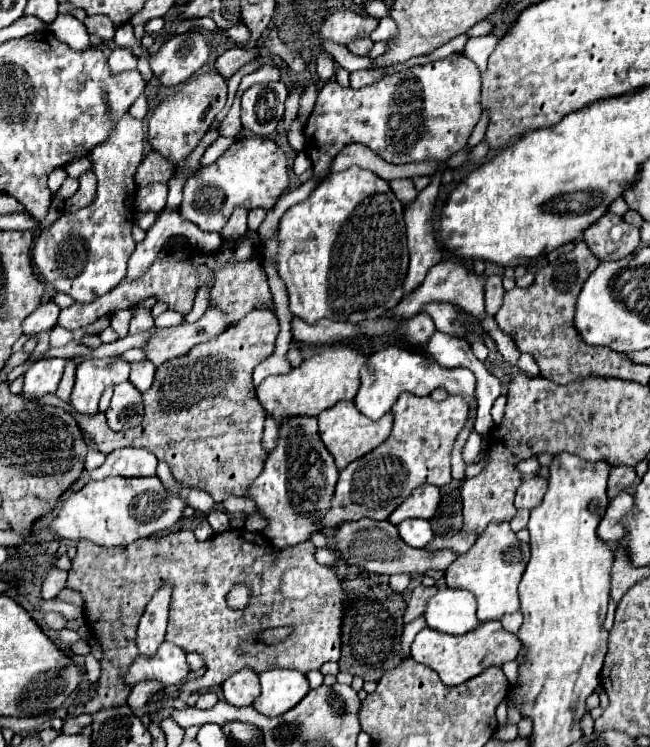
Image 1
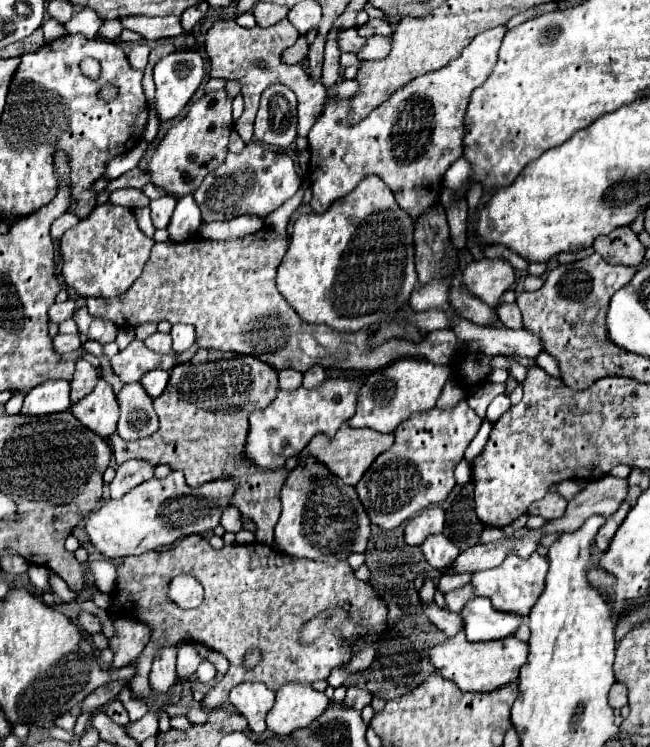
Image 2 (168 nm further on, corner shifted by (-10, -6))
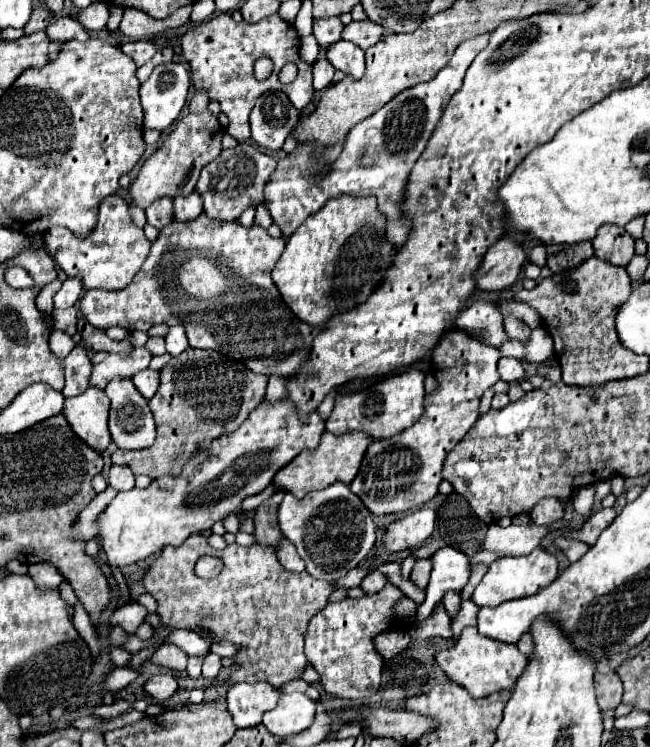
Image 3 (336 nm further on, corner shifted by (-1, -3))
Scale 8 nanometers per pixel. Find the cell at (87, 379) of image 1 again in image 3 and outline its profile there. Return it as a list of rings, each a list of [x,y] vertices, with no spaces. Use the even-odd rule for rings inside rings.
[[[89,387],[85,393],[69,397],[63,405],[63,415],[77,437],[81,437],[81,441],[85,441],[91,449],[103,453],[111,445],[107,427],[109,399],[105,391]]]

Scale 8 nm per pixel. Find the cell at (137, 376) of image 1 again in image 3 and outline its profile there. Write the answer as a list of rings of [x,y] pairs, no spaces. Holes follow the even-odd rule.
[[[153,369],[139,371],[133,375],[133,383],[145,399],[151,399],[159,387],[159,371],[153,371]]]

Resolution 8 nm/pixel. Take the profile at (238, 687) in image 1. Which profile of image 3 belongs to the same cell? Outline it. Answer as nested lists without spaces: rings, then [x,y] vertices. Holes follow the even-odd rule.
[[[237,683],[227,691],[227,709],[239,729],[261,723],[265,711],[275,709],[279,691],[269,683]]]

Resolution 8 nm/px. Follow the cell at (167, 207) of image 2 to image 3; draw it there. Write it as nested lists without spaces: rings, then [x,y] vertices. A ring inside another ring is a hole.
[[[161,197],[157,199],[147,211],[147,223],[163,229],[165,225],[169,225],[173,221],[173,199],[171,197]]]

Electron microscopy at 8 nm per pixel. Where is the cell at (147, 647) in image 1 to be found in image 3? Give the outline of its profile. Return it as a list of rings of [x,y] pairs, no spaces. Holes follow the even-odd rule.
[[[155,675],[145,683],[145,691],[159,701],[167,701],[177,691],[177,681],[173,675]]]

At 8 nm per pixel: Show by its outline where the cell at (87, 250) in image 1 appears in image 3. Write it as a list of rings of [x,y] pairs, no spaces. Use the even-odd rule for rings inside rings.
[[[111,195],[101,203],[99,225],[89,237],[79,239],[65,227],[51,227],[43,239],[47,253],[55,259],[55,263],[67,273],[67,277],[81,277],[85,289],[125,289],[141,269],[151,249],[143,229],[133,223],[129,205],[119,195]]]

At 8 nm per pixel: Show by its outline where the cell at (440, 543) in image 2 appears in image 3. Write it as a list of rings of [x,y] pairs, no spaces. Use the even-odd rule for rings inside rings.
[[[453,547],[439,549],[431,557],[431,561],[433,571],[427,585],[427,599],[417,609],[417,621],[423,621],[429,615],[429,611],[441,601],[441,595],[445,595],[445,591],[461,591],[471,575],[469,557]]]

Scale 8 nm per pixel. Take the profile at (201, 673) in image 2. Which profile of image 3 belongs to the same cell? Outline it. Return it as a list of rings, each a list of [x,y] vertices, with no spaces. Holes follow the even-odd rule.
[[[209,653],[205,663],[203,663],[203,677],[217,677],[221,669],[223,669],[221,657],[215,655],[215,653]]]

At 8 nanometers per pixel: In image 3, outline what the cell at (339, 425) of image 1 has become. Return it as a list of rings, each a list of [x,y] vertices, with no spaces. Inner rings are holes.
[[[325,431],[321,437],[321,443],[315,451],[303,451],[301,455],[297,455],[289,465],[285,465],[273,479],[273,487],[279,491],[287,491],[293,493],[295,497],[305,497],[305,493],[313,491],[313,489],[323,489],[329,487],[337,481],[351,485],[351,481],[355,479],[361,459],[365,455],[365,449],[369,447],[371,439],[365,433],[359,431],[351,431],[345,435],[335,437],[333,433]]]

